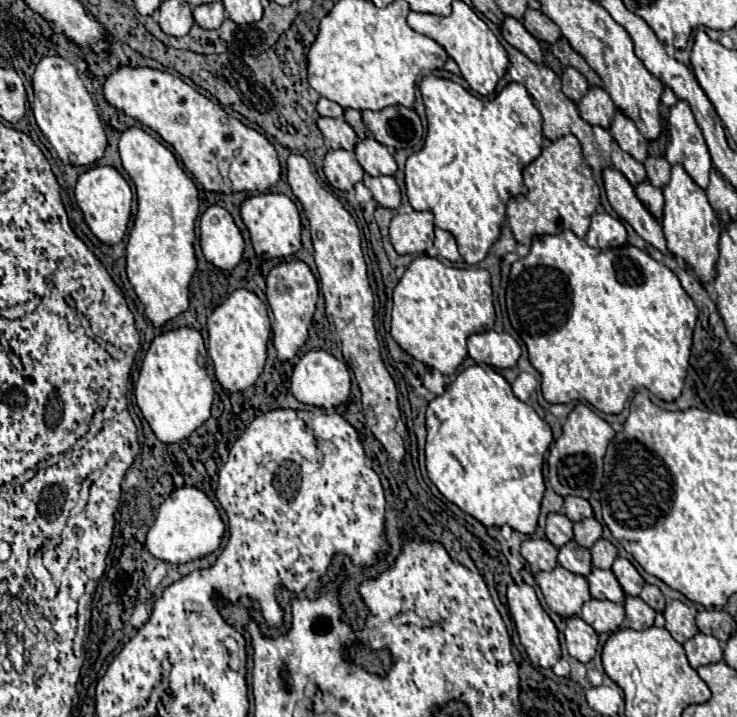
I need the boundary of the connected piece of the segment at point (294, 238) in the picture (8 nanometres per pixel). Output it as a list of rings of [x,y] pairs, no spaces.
[[[281,193],[253,195],[241,205],[241,219],[249,229],[249,237],[257,257],[261,259],[287,259],[301,249],[301,219],[295,203]]]

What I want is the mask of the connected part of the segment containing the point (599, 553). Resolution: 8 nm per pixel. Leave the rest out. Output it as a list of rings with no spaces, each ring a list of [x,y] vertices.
[[[599,539],[591,549],[591,557],[593,557],[593,565],[597,569],[611,569],[613,561],[617,559],[617,549],[611,541]]]

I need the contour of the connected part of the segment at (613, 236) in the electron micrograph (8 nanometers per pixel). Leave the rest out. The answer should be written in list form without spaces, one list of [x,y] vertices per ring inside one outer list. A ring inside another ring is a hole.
[[[605,211],[591,215],[591,225],[585,241],[597,249],[617,249],[627,243],[627,231],[623,223]]]

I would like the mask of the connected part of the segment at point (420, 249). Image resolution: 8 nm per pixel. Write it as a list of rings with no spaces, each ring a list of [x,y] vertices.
[[[397,213],[389,225],[389,237],[399,255],[423,255],[433,247],[433,213]]]

